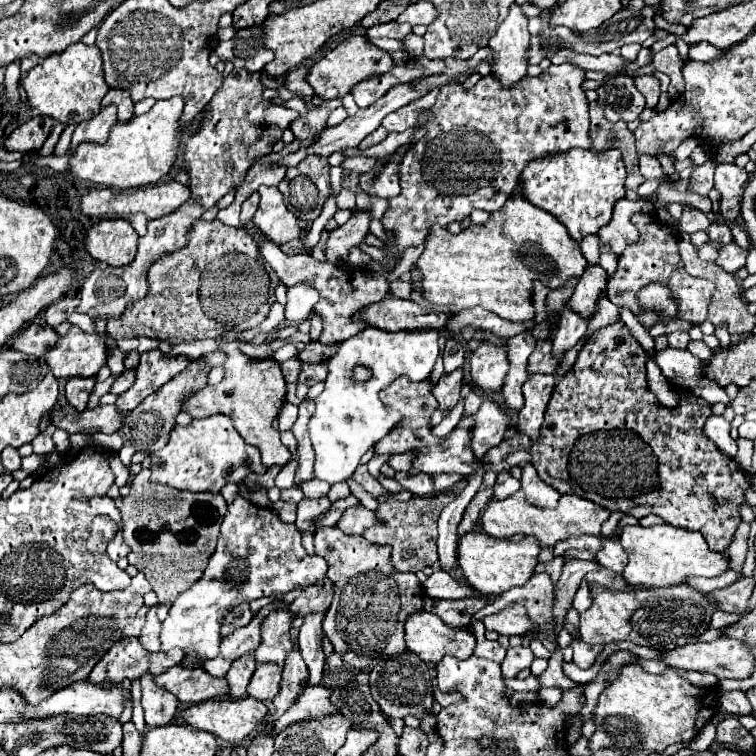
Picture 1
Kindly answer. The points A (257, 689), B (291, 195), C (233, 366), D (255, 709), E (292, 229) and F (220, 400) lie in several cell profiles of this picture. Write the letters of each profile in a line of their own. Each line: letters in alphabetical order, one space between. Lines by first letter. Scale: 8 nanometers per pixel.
A
B
C F
D
E

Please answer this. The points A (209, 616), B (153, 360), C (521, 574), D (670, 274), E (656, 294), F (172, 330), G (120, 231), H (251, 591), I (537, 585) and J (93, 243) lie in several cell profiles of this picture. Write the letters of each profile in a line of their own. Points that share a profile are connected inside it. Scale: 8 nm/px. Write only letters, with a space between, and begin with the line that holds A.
A H
B
C
D
E
F
G J
I

